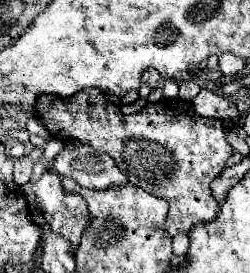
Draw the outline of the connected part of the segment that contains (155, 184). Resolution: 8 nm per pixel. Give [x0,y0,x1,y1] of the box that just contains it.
[34,89,232,237]

